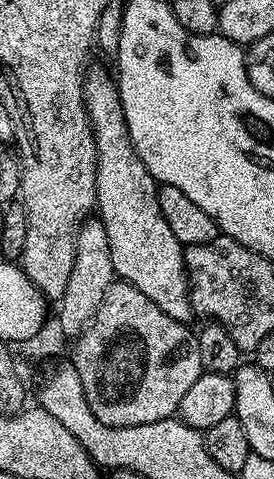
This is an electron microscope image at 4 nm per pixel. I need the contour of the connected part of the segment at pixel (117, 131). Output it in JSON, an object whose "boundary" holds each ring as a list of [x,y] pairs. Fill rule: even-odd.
{"boundary":[[[104,70],[87,71],[84,107],[92,125],[96,149],[96,210],[110,240],[110,260],[115,277],[129,282],[142,296],[150,296],[166,316],[185,324],[194,315],[188,295],[188,273],[184,267],[185,247],[170,232],[162,208],[158,208],[158,183],[150,176],[130,140],[117,79]]]}

